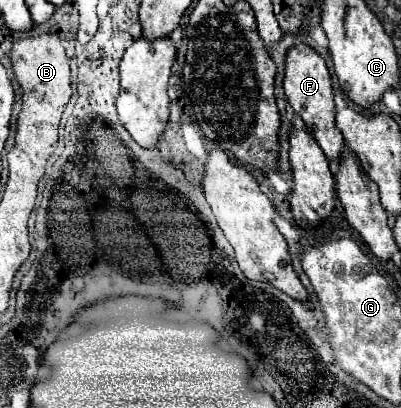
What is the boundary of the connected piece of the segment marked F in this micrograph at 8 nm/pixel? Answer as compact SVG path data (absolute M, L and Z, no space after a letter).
M297 44L287 50L285 56L285 78L283 78L283 90L293 106L293 110L303 118L307 124L307 130L313 134L321 150L327 158L339 158L343 152L343 136L335 126L335 104L333 104L333 86L331 76L327 72L325 60L307 44Z

